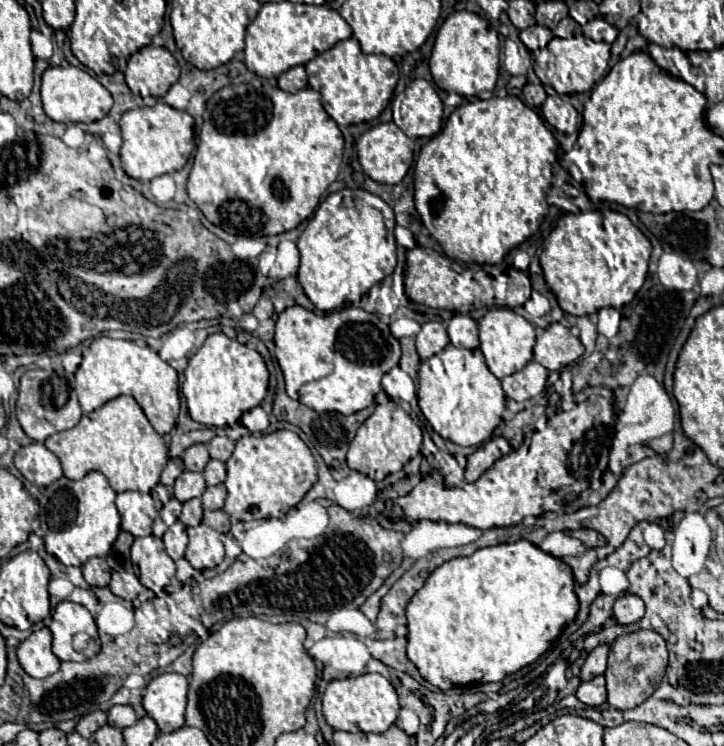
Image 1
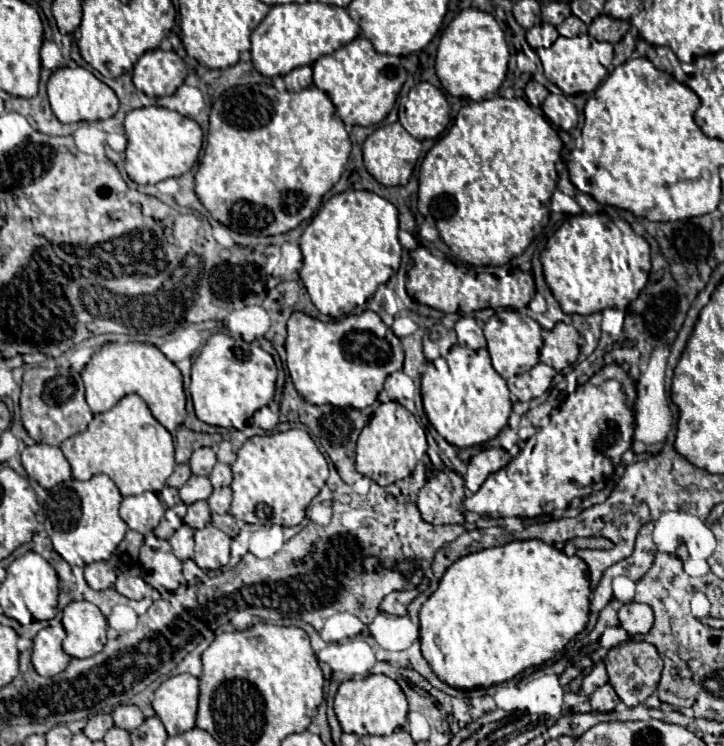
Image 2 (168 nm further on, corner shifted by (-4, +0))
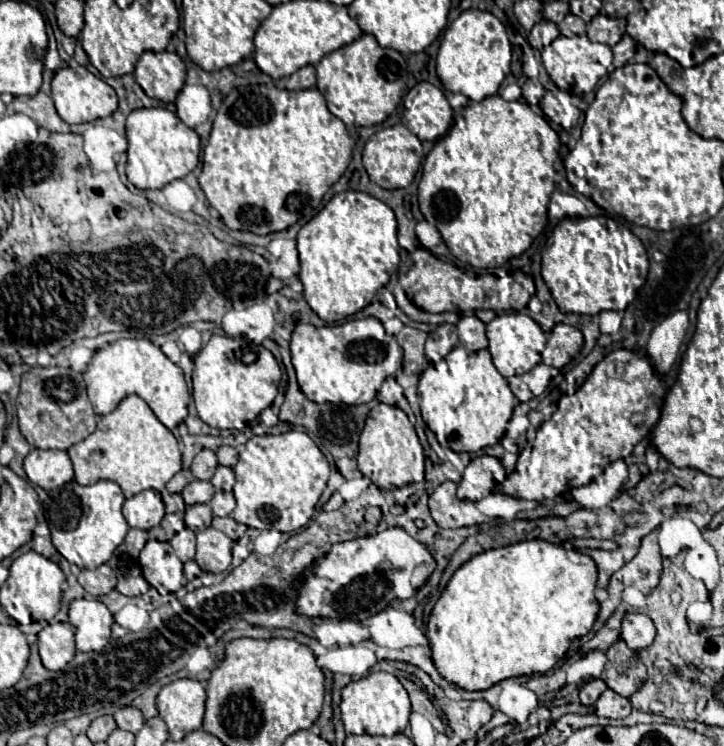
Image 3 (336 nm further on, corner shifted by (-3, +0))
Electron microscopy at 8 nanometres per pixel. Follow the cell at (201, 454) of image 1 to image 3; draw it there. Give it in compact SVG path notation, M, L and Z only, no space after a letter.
M203 449L201 453L197 453L197 457L193 459L193 465L191 465L191 473L197 479L211 479L215 469L217 469L217 457L211 449Z

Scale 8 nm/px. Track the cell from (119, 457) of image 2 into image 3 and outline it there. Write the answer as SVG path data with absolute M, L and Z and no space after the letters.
M125 397L115 411L99 417L97 429L83 441L69 447L69 459L75 467L75 481L91 485L99 479L115 481L125 497L145 489L161 491L165 483L181 471L181 451L173 433L153 415L149 405L137 397Z

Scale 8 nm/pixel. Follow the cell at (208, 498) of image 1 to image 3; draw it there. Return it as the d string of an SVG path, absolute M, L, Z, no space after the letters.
M217 491L211 499L211 509L213 509L213 515L217 517L227 517L233 509L235 509L235 499L233 499L233 493L229 491Z

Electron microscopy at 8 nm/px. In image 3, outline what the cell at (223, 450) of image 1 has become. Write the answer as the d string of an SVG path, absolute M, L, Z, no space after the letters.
M223 445L223 447L217 449L217 459L219 459L219 465L233 467L237 463L237 449L229 447L229 445Z

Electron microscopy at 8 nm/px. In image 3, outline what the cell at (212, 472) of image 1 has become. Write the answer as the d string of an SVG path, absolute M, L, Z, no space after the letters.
M217 467L213 479L211 479L213 487L217 491L231 491L233 485L235 485L235 475L233 475L233 469L231 467Z

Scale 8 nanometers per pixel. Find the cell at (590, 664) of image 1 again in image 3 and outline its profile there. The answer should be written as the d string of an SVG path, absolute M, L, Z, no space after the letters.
M591 679L589 683L585 683L585 685L581 687L579 699L581 699L583 705L593 705L605 689L607 689L607 685L605 685L603 679Z

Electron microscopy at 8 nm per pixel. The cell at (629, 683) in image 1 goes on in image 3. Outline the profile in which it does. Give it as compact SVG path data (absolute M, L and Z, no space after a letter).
M619 639L607 651L607 665L601 673L601 679L615 693L631 697L647 681L647 667L639 659L639 655L629 649L623 639Z

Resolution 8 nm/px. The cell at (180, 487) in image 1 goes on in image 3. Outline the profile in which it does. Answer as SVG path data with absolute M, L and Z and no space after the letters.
M195 479L195 481L191 481L183 489L181 497L183 497L183 501L187 505L197 505L197 503L209 503L213 493L215 493L215 489L213 489L211 481L199 481L199 479Z

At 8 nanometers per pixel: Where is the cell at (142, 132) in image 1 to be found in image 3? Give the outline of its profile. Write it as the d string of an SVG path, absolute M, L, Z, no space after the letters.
M163 107L135 109L127 115L127 179L137 189L161 189L173 179L189 175L199 161L199 135L187 127L173 111Z

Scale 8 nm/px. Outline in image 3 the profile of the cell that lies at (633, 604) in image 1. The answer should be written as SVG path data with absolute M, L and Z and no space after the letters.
M627 613L623 617L621 639L629 645L629 649L645 649L655 639L655 625L645 613Z

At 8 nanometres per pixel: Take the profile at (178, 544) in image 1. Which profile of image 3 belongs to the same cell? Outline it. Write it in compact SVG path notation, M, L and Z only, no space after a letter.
M183 529L179 531L171 541L171 547L175 549L177 557L185 563L185 561L191 561L195 557L195 533L191 529Z

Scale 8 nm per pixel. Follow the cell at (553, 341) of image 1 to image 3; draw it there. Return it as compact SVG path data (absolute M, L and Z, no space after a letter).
M559 323L546 333L547 343L543 351L543 363L551 367L565 367L575 353L583 347L583 335L579 329Z

